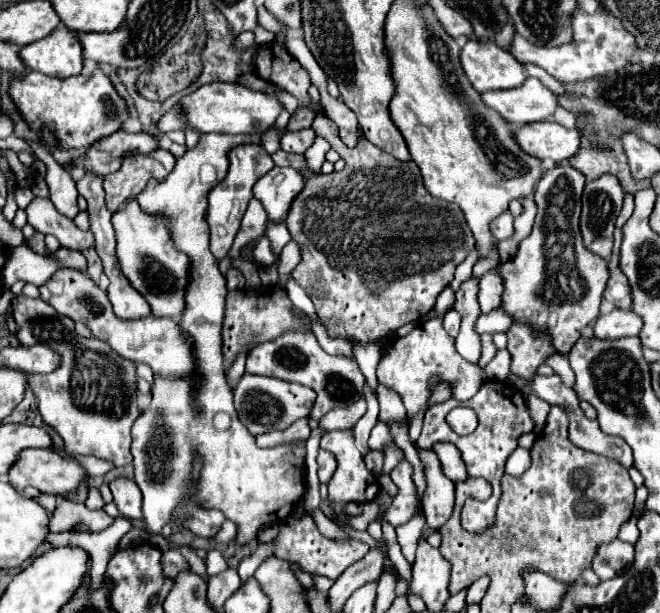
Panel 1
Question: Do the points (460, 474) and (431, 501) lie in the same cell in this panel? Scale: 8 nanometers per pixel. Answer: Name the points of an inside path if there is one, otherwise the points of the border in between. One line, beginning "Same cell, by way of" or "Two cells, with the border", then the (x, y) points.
Two cells, with the border (432, 449), (440, 459), (440, 464), (442, 465), (443, 473), (450, 480), (453, 480), (455, 483)

